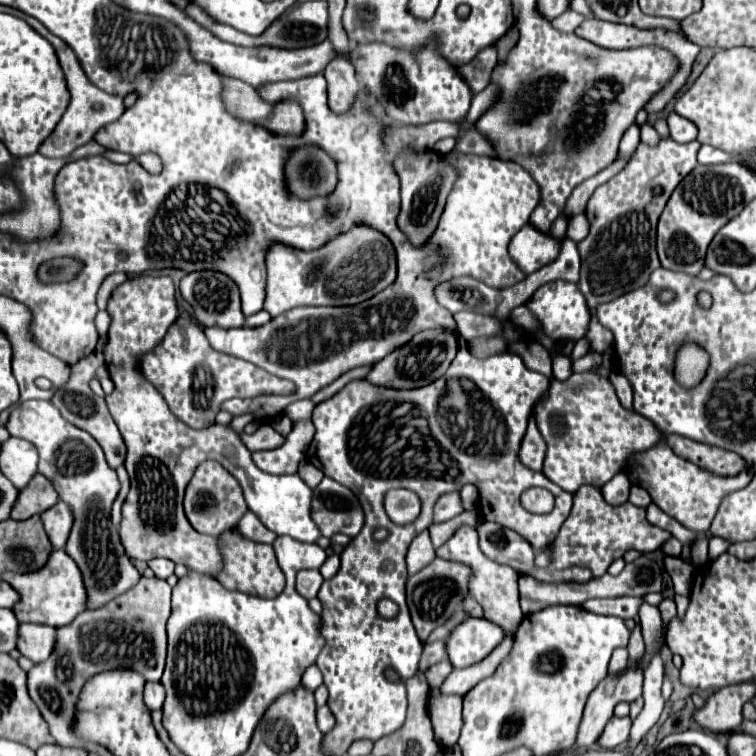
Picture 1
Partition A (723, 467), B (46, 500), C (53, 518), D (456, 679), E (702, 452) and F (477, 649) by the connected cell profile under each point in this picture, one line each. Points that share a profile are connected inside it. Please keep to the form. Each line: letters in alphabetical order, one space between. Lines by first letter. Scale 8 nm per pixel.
A E
B
C
D
F

